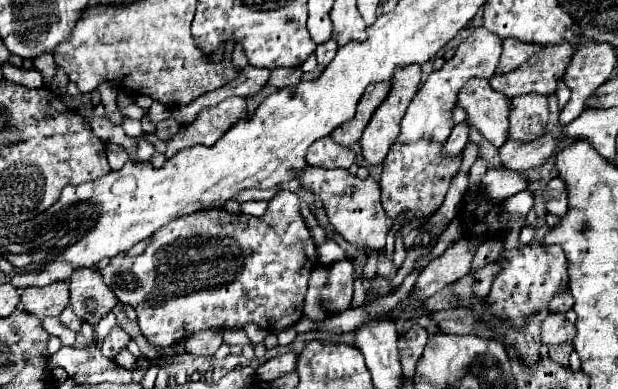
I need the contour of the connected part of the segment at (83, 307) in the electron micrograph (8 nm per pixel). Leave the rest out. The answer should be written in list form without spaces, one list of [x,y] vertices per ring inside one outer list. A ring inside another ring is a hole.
[[[94,267],[78,269],[70,279],[70,305],[80,321],[96,325],[116,307],[118,299]]]

